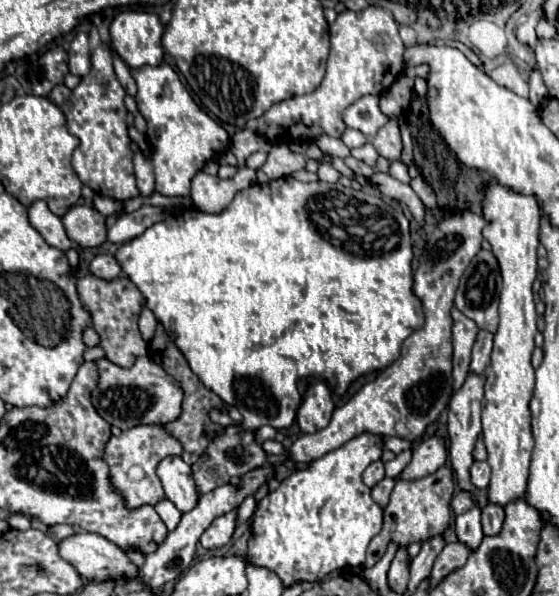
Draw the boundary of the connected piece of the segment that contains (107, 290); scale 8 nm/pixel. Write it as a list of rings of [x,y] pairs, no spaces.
[[[87,273],[79,277],[77,291],[79,291],[79,299],[85,311],[89,311],[91,315],[91,325],[99,335],[99,347],[105,351],[105,357],[111,363],[119,367],[131,367],[137,357],[147,355],[147,343],[143,341],[137,327],[143,297],[139,289],[127,279],[127,275],[119,275],[111,281],[105,281]]]

